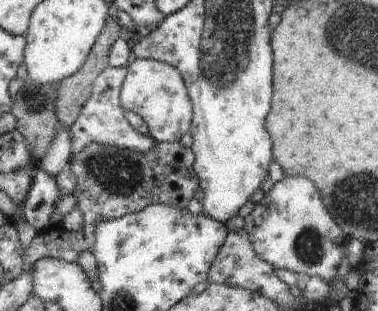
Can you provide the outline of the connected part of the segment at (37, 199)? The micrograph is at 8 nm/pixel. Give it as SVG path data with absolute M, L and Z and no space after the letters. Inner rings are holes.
M34 167L33 172L33 180L19 217L38 232L50 230L50 217L60 189L53 175L47 174L40 167Z

